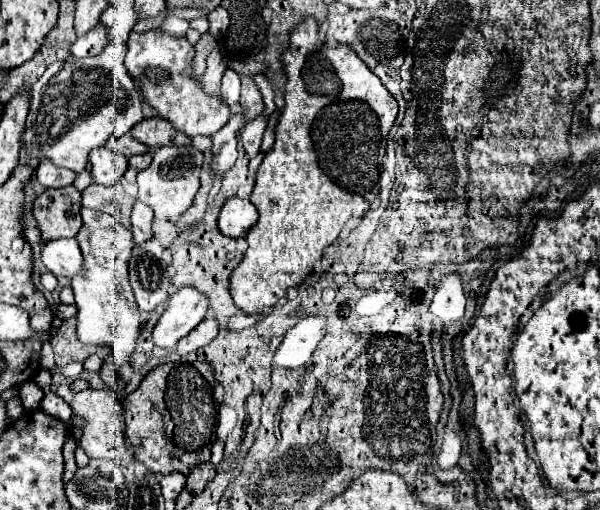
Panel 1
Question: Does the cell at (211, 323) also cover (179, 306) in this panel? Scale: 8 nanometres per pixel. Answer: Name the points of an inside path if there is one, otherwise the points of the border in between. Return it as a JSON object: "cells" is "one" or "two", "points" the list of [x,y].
{"cells":"two","points":[[173,351],[174,347],[176,347],[176,345],[179,343],[179,340],[187,336],[189,332],[192,332],[203,320]]}

